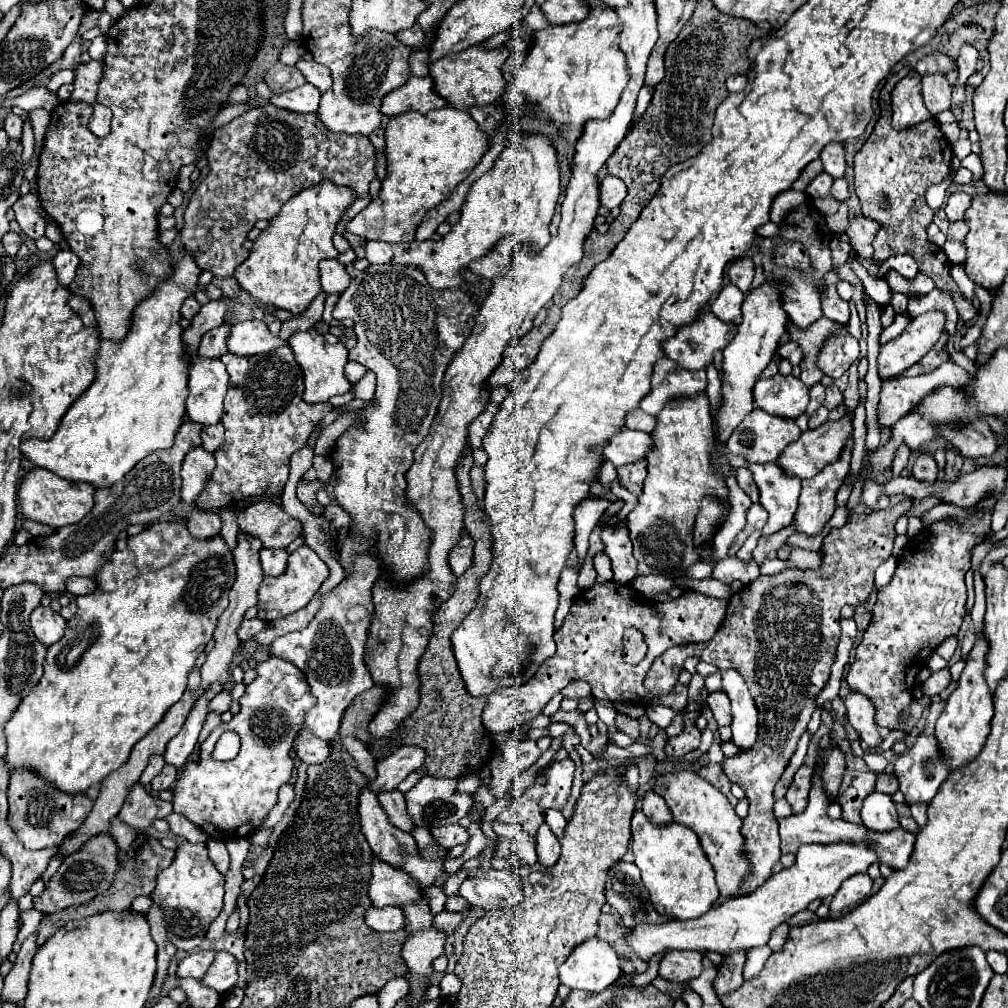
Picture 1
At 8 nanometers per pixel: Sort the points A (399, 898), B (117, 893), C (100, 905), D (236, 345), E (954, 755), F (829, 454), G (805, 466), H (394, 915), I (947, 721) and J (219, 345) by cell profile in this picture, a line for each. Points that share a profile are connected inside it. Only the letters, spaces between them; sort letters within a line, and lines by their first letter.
A
B C
D
E I
F G
H
J

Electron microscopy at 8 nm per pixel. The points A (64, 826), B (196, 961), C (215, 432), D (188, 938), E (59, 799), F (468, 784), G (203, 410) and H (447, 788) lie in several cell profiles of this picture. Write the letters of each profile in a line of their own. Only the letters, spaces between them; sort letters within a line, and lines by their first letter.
A E
B
C
D
F
G
H

